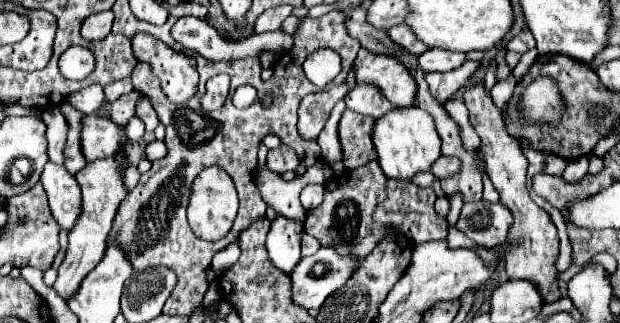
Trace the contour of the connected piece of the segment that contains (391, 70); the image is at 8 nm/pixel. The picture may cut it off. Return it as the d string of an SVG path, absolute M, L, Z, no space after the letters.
M361 48L353 66L357 84L377 86L381 94L399 108L413 106L417 84L413 76L409 76L409 70L399 60L393 60L393 56L371 54Z

